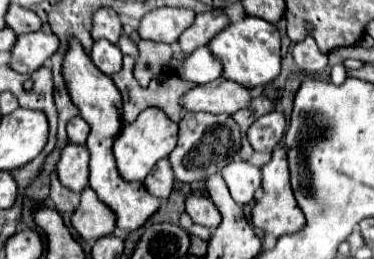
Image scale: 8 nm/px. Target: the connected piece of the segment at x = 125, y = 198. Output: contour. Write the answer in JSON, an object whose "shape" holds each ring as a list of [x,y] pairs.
{"shape":[[[71,41],[69,45],[67,57],[63,61],[63,75],[73,103],[79,107],[81,117],[91,127],[91,133],[87,137],[87,149],[91,153],[91,189],[117,213],[117,227],[131,231],[139,229],[161,207],[161,199],[153,197],[141,181],[125,181],[117,169],[117,161],[113,157],[113,141],[121,131],[121,93],[111,77],[93,65],[91,57],[81,49],[79,41]]]}

